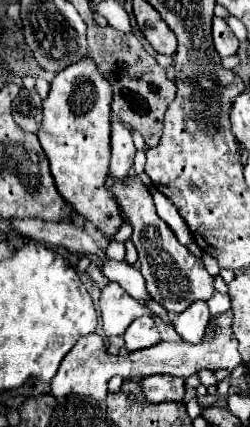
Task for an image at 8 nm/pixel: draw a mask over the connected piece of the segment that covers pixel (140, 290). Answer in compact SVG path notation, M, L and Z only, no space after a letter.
M106 252L100 258L102 260L102 272L110 282L118 282L132 298L136 298L140 304L150 302L150 294L146 292L146 282L140 276L138 270L134 270L128 262L116 262L108 260Z

